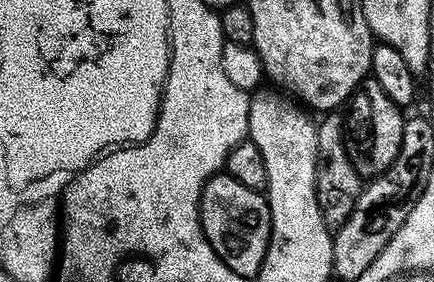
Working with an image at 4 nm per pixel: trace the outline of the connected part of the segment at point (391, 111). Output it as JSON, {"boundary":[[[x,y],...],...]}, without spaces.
{"boundary":[[[371,77],[364,79],[348,100],[352,111],[348,114],[350,128],[348,131],[348,154],[355,171],[362,179],[371,179],[385,173],[397,158],[402,145],[402,131],[405,130],[405,114],[401,106],[387,98],[386,91]]]}

